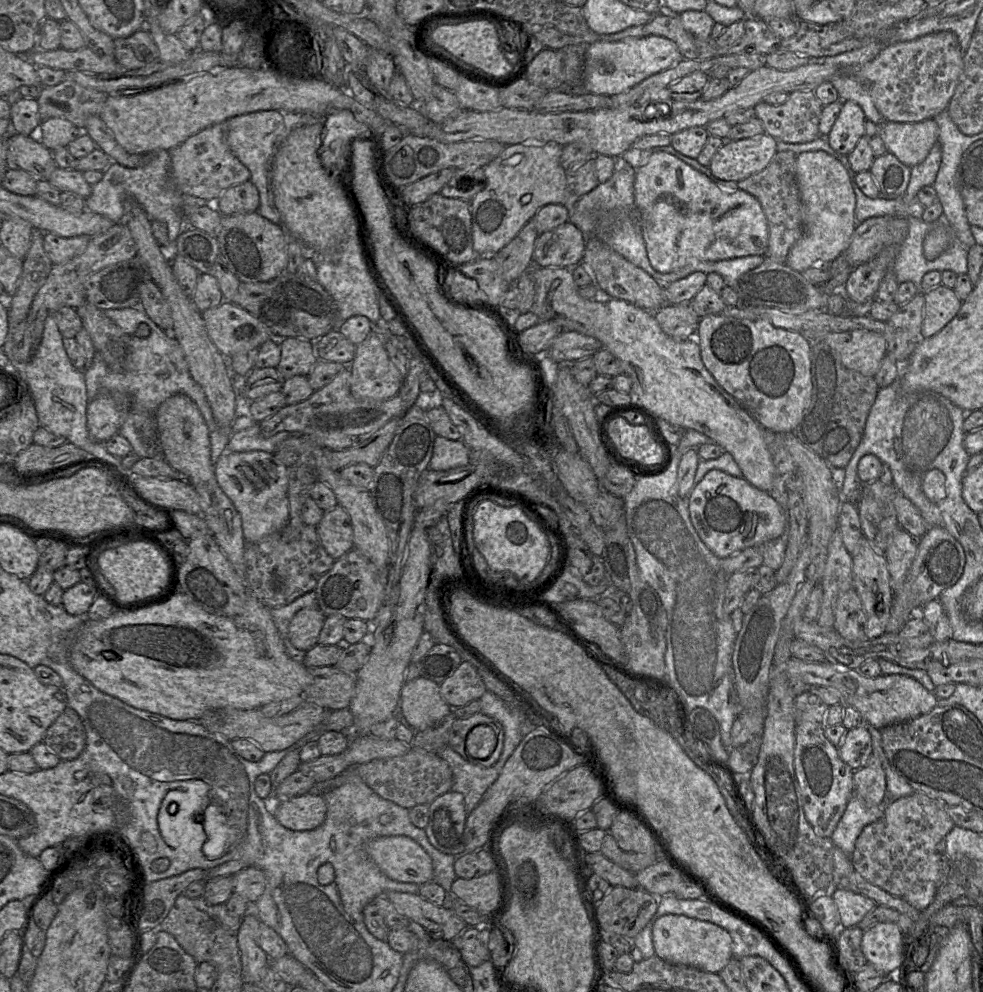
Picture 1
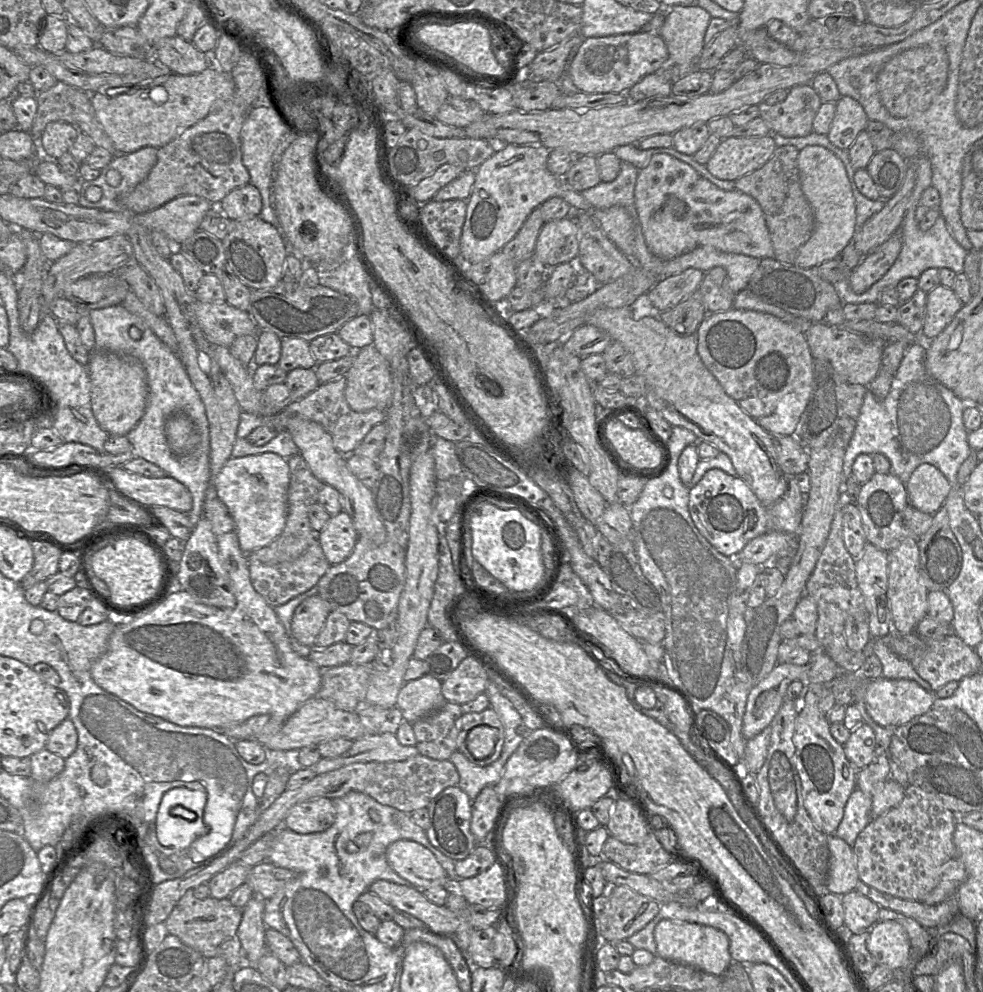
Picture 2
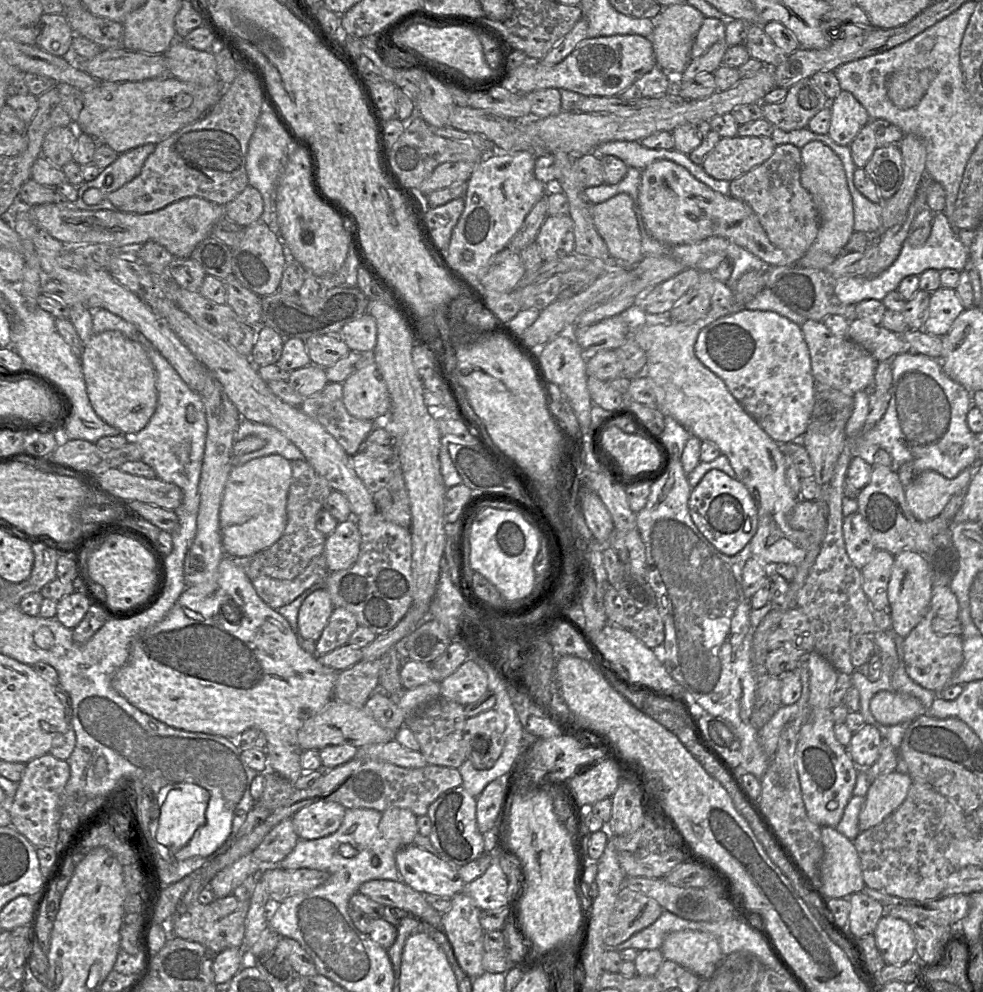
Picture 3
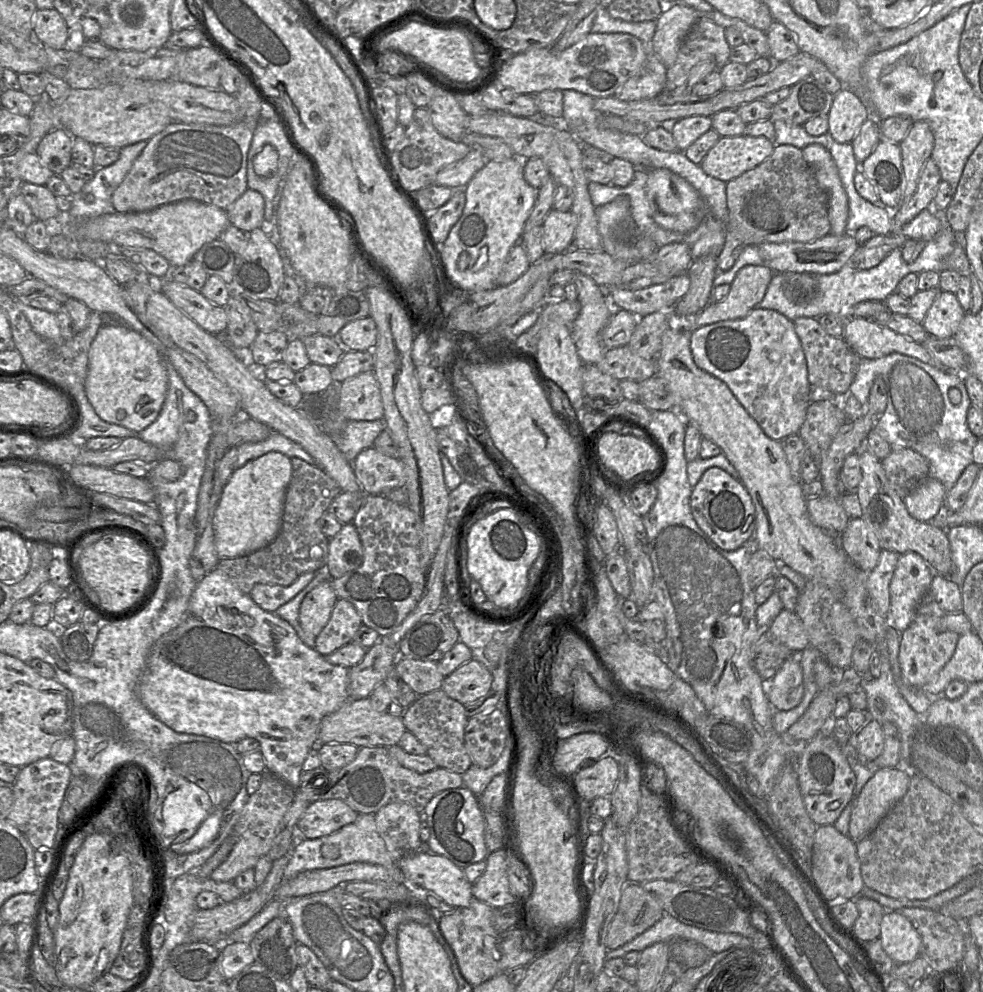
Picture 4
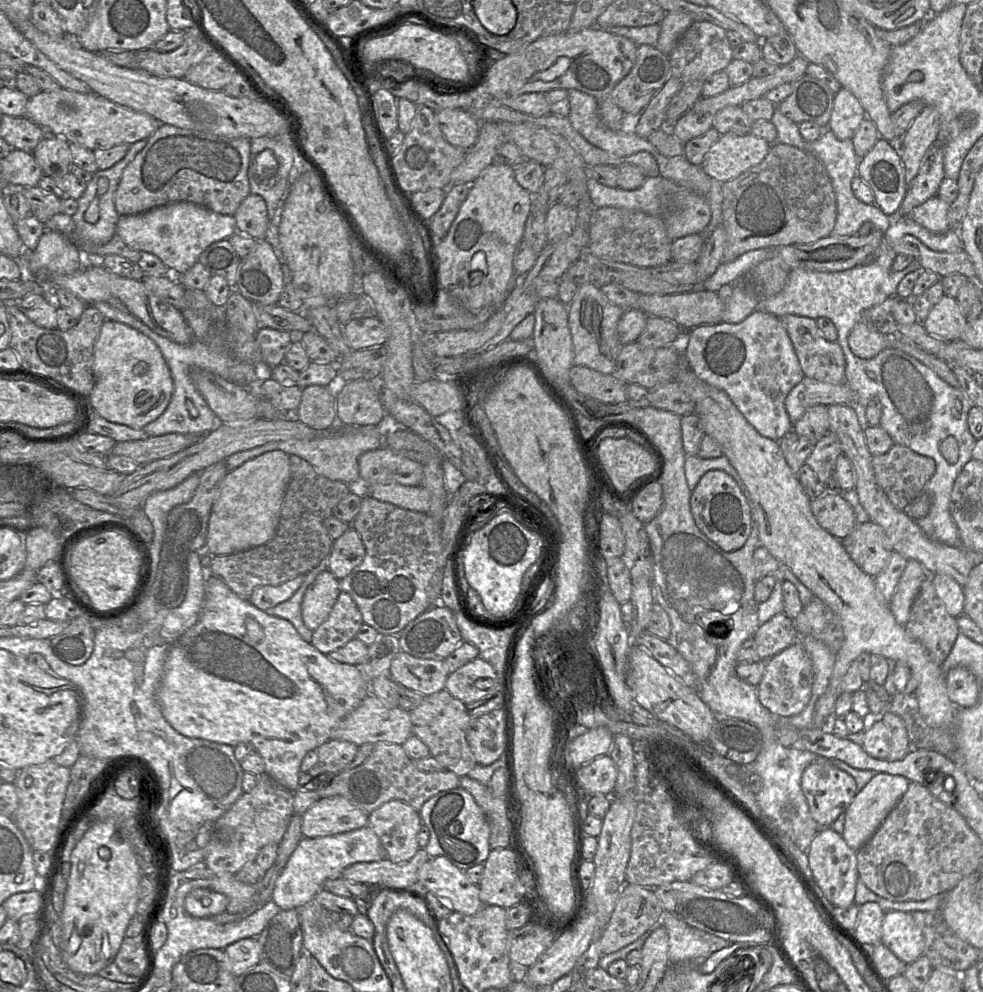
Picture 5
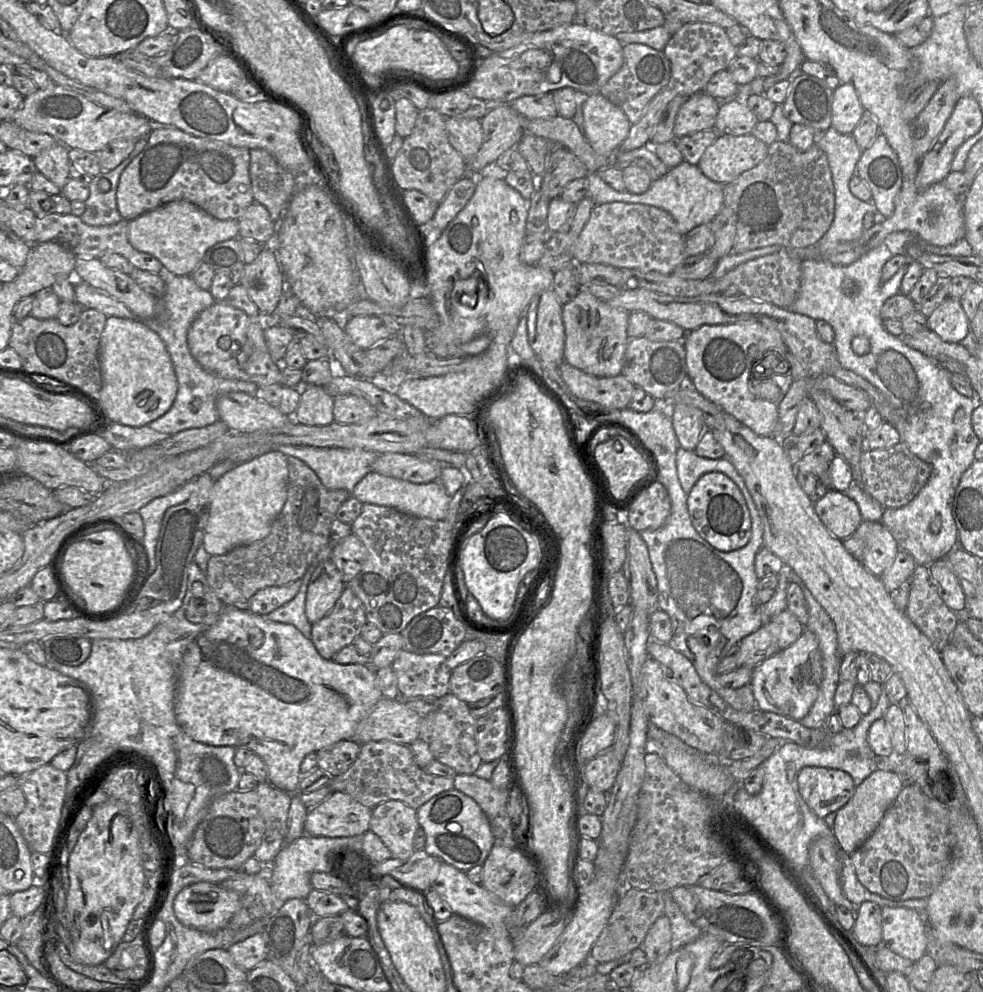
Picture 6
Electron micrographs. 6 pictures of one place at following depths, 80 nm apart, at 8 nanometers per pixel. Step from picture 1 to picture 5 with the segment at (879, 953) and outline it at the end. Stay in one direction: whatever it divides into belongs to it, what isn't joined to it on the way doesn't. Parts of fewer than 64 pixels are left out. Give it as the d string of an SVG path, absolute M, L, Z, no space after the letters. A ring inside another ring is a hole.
M885 912L882 943L906 964L911 964L924 955L924 935L910 912Z

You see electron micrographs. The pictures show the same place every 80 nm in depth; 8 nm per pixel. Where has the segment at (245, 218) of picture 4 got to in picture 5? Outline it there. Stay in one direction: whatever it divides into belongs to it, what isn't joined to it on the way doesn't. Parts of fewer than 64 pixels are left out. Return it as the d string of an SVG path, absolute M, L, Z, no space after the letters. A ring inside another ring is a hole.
M250 193L234 214L236 231L254 239L263 239L269 227L266 202L262 196Z

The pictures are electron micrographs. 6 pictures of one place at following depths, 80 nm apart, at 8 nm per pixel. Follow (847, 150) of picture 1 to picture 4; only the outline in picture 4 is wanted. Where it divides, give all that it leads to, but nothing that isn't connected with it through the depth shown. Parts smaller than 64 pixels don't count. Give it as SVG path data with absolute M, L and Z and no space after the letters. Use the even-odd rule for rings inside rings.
M847 88L833 96L828 132L838 143L851 143L862 124L873 117L868 107Z

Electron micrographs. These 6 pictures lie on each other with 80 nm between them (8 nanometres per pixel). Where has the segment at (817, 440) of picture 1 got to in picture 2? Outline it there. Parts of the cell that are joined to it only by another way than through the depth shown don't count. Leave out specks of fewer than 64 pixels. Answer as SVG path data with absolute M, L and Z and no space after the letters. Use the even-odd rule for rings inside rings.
M813 359L812 392L794 436L807 449L840 448L845 450L853 436L867 391L867 386L845 380L828 361Z

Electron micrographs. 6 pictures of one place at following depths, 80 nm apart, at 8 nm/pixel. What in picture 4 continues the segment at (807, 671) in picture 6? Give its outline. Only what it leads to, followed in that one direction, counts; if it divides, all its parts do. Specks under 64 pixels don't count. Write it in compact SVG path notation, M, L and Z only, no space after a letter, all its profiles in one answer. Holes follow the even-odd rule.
M798 654L786 658L772 679L766 680L766 697L775 711L795 708L804 695L802 668Z

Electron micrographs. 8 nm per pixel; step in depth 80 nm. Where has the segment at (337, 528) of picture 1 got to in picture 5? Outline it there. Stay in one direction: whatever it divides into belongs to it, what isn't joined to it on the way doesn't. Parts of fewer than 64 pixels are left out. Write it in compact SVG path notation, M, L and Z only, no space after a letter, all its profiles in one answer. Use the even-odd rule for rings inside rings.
M349 527L333 541L331 552L328 555L328 569L338 580L341 580L362 563L365 555L365 546L358 532Z

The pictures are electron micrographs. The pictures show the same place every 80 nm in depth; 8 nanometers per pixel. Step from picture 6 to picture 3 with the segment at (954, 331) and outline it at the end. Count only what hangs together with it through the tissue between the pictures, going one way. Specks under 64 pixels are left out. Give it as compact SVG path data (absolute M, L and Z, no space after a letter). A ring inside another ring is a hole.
M939 287L931 293L928 313L922 329L930 335L946 335L955 319L964 310L954 289Z

